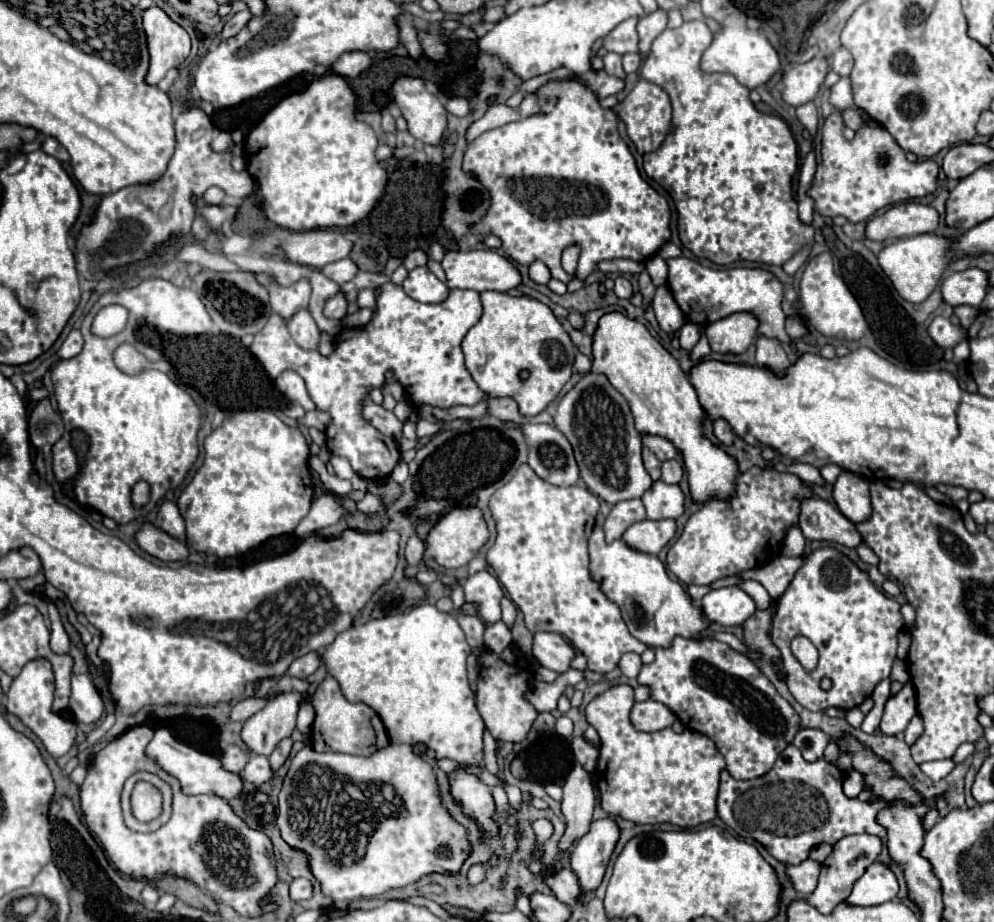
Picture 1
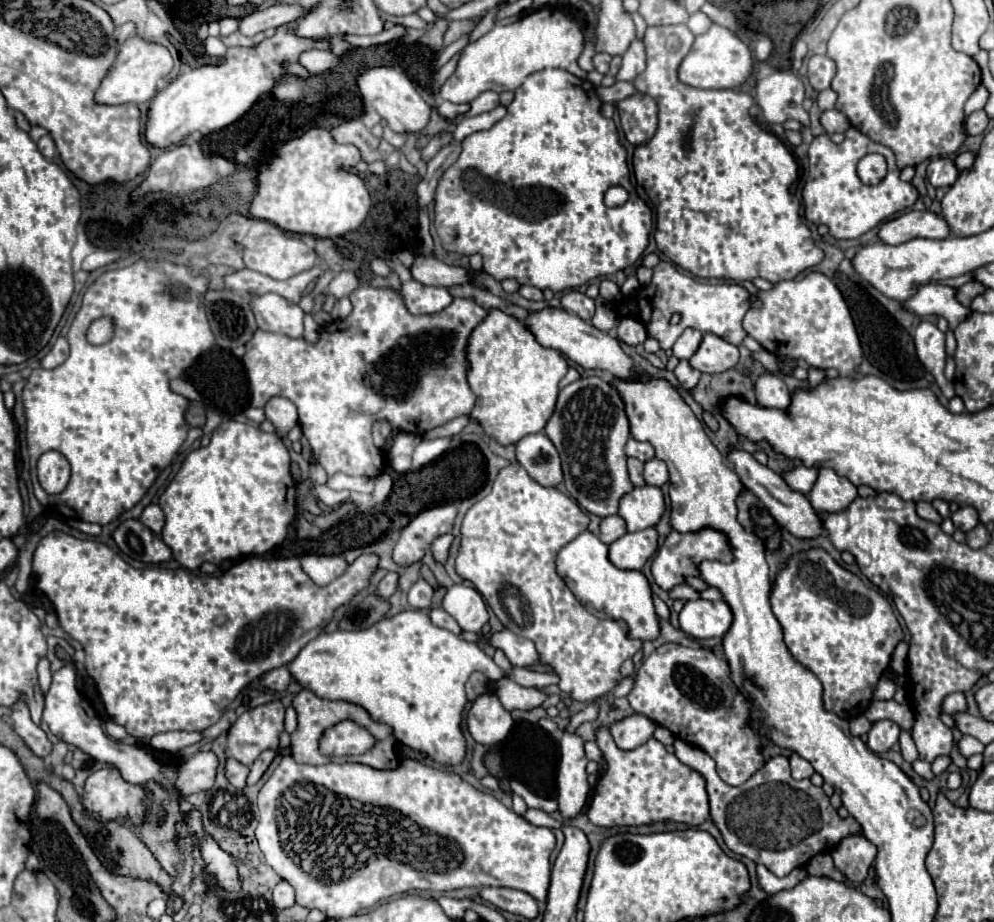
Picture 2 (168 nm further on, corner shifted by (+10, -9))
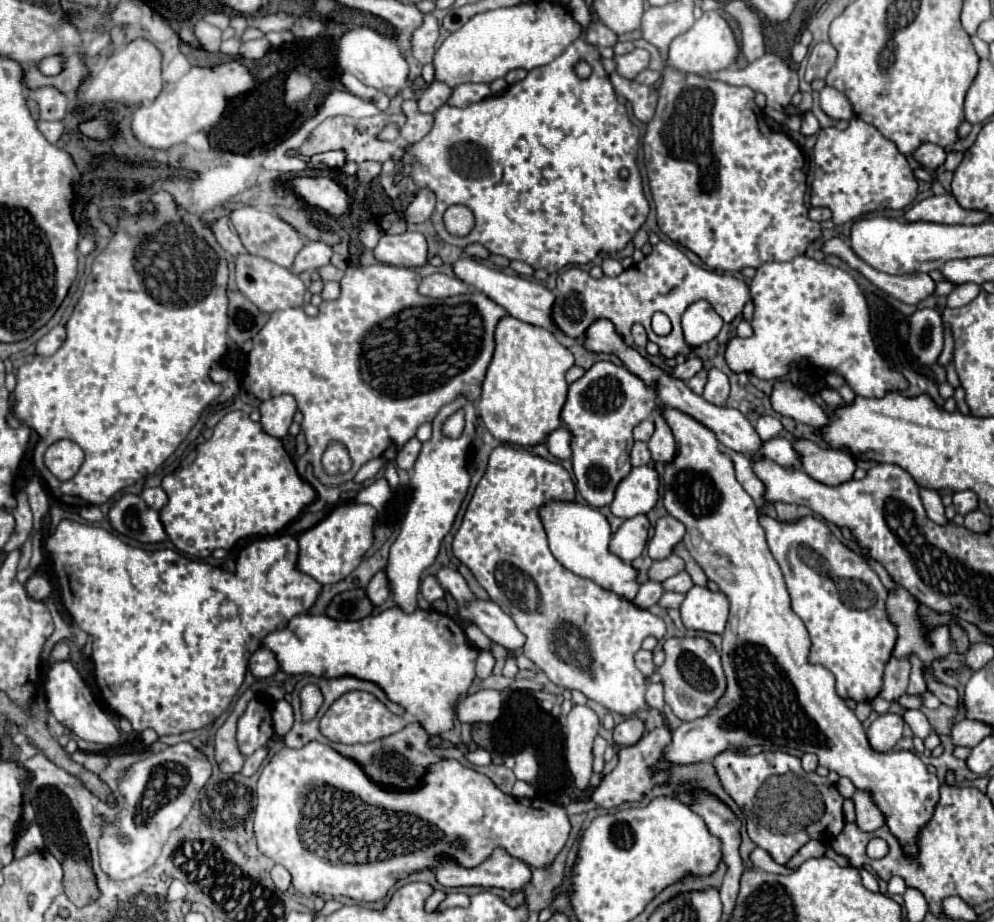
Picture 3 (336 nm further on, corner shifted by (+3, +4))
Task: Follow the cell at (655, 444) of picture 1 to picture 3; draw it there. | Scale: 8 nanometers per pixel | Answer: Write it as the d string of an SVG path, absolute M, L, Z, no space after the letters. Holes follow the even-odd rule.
M650 418L644 420L644 422L640 422L640 424L634 428L634 440L648 442L648 438L652 436L652 430L654 430L654 426L652 426L652 420L650 420Z

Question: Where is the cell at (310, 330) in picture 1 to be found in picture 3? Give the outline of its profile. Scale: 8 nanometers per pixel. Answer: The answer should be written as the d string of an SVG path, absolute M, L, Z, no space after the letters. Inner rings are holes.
M238 254L234 258L236 264L236 284L238 290L252 300L260 310L264 312L276 312L276 310L284 310L288 306L302 306L304 302L304 294L306 294L306 286L304 282L298 278L298 274L294 274L288 268L282 268L266 258L260 256L252 256L252 254Z

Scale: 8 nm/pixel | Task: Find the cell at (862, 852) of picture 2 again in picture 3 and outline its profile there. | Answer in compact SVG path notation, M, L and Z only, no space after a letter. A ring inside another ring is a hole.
M856 790L852 796L852 802L856 808L856 824L860 826L860 830L872 832L872 830L878 830L880 826L884 826L884 814L872 800L872 792Z

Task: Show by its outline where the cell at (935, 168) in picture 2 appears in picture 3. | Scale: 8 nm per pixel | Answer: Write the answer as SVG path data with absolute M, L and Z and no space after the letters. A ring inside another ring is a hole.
M926 142L926 144L918 146L918 148L912 152L912 158L914 158L916 162L920 162L920 166L922 166L922 168L936 170L936 168L944 162L946 152L944 152L944 148L936 146L936 144Z

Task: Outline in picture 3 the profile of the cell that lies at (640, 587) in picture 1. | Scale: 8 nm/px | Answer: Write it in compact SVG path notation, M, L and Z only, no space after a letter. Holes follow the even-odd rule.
M550 500L538 510L542 526L548 536L550 550L554 558L572 570L574 574L582 578L594 580L598 586L604 586L606 590L612 590L620 594L624 600L634 600L638 594L638 580L636 580L636 570L616 558L614 554L608 552L608 542L610 542L610 524L604 514L594 510L588 504L582 502L562 502L562 500Z

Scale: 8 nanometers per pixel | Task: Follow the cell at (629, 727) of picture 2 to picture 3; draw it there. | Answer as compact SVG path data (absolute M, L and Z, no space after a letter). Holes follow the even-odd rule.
M628 718L614 728L614 744L616 746L632 746L642 738L644 724L638 718Z

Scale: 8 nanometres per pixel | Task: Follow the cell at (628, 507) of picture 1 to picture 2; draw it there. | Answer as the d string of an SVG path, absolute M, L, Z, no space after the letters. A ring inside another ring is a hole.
M611 515L611 517L603 517L601 527L599 527L599 539L605 545L611 545L615 539L619 539L621 535L627 533L625 521L619 515Z

